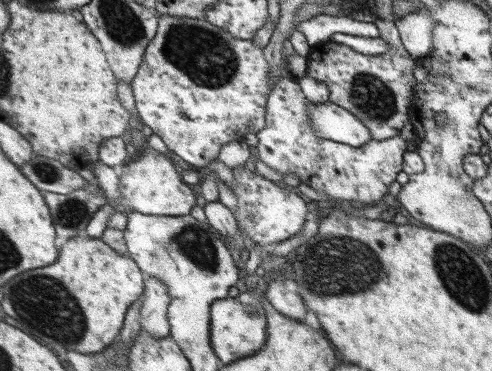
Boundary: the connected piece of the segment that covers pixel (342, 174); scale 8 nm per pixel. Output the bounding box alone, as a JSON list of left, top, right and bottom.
[257,76,407,205]

